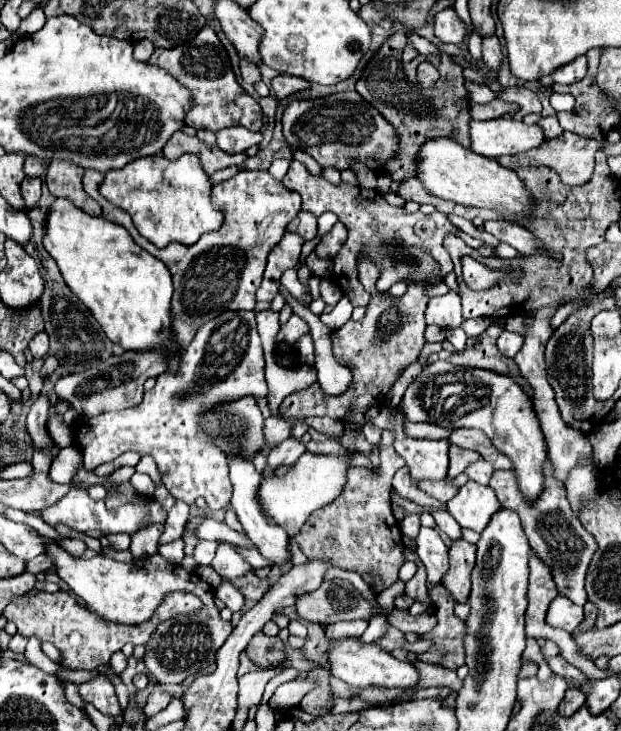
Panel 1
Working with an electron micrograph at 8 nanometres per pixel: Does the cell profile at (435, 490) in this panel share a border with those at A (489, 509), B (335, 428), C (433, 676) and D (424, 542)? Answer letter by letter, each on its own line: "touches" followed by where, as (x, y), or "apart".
A: touches (454, 496)
B: apart
C: apart
D: apart

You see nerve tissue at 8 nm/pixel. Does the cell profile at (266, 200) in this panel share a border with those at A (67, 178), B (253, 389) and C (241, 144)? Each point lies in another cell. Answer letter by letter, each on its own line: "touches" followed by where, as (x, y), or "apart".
A: touches (90, 195)
B: touches (214, 317)
C: apart

